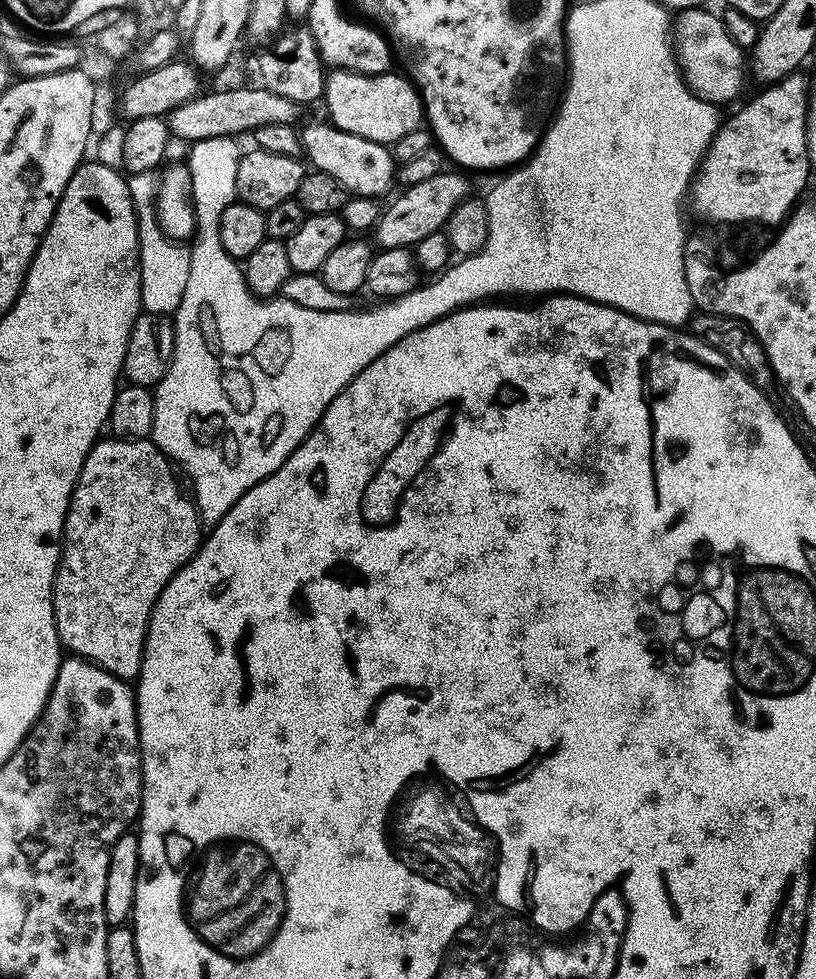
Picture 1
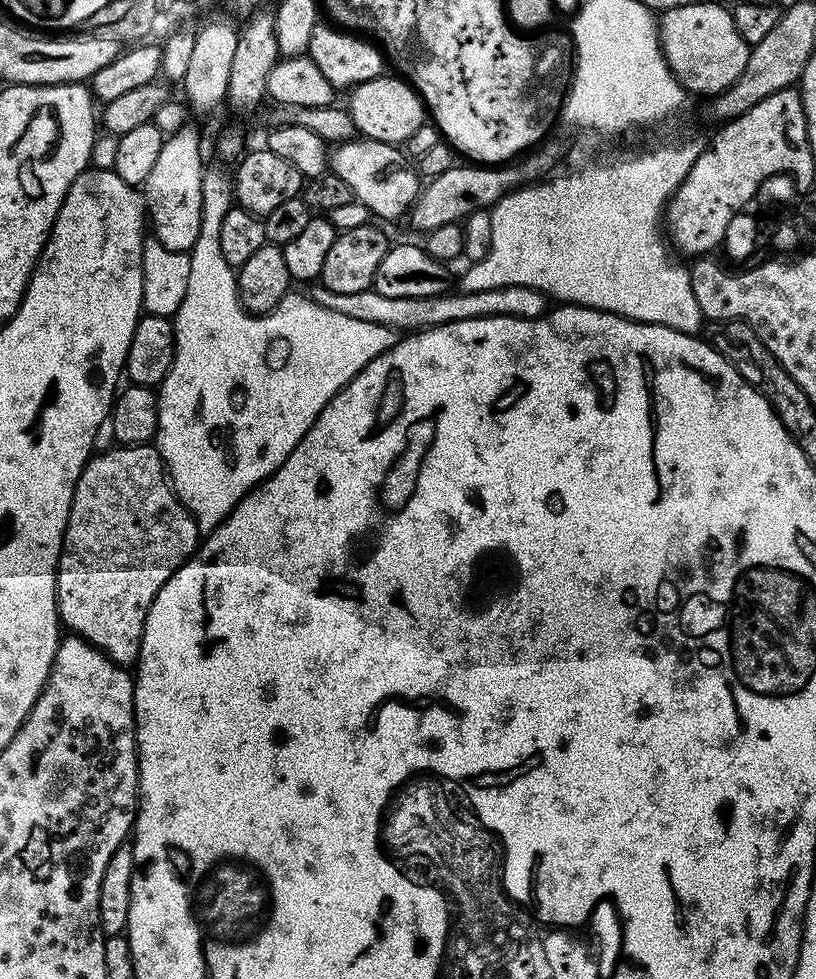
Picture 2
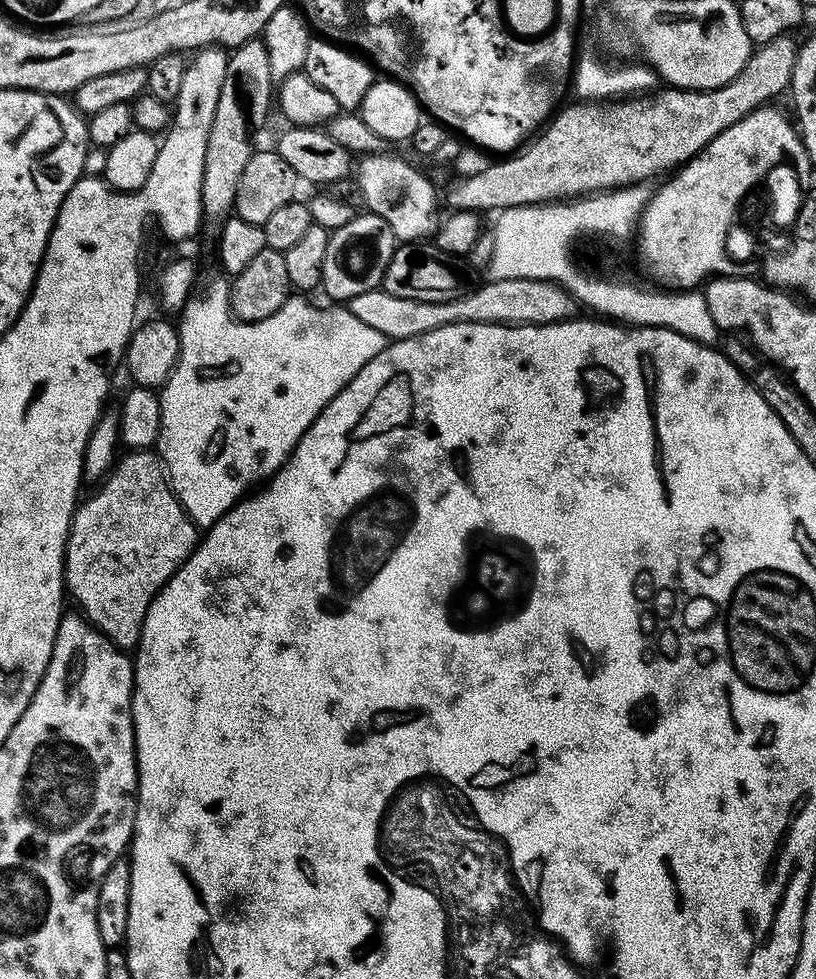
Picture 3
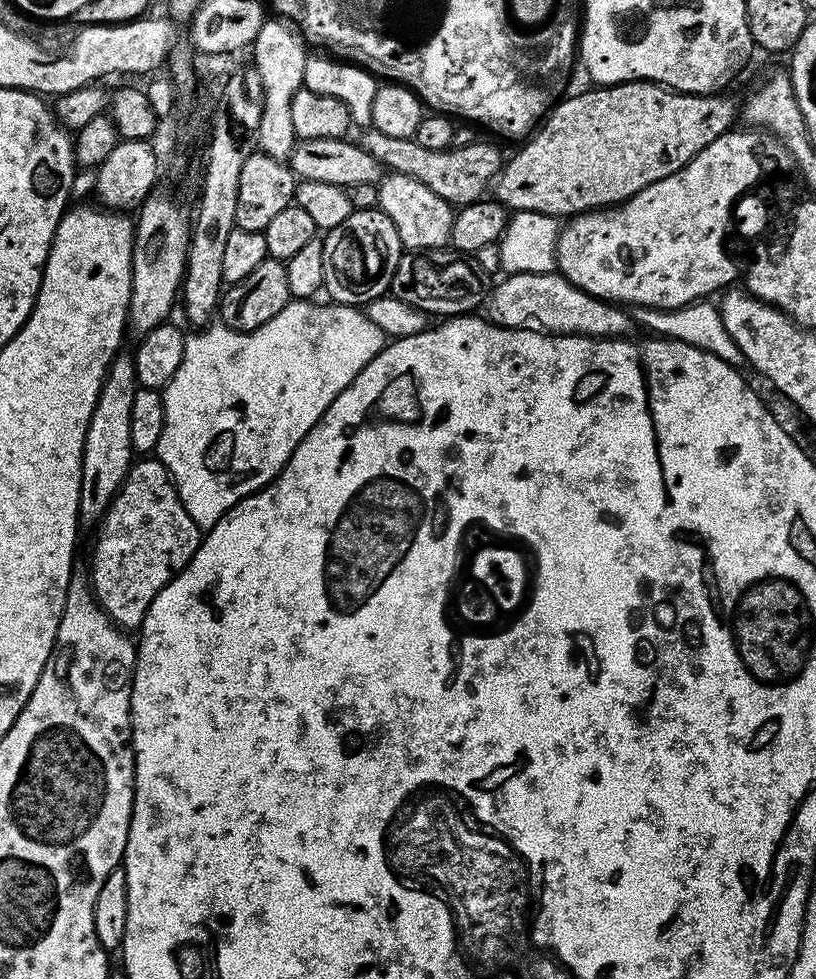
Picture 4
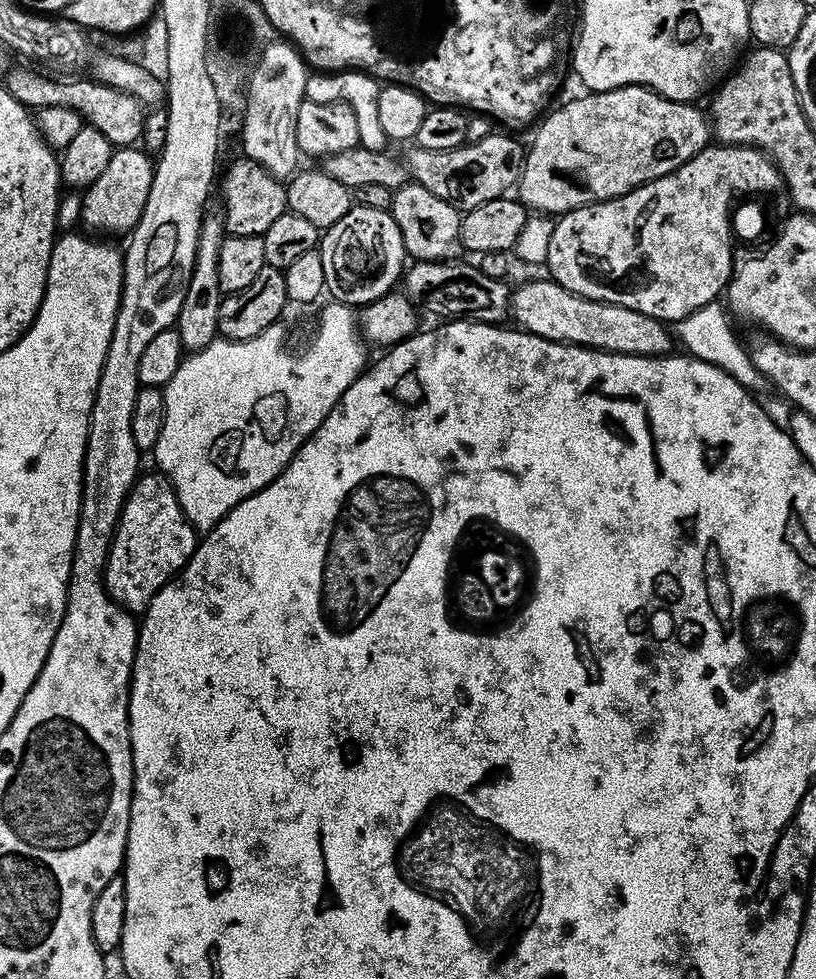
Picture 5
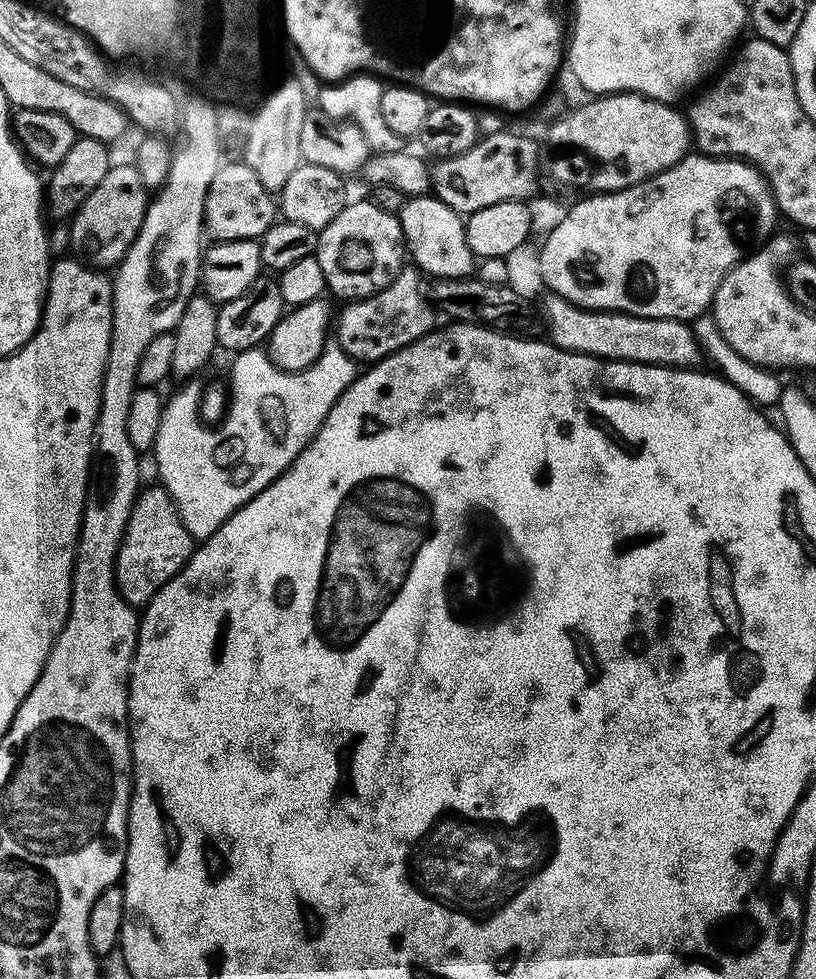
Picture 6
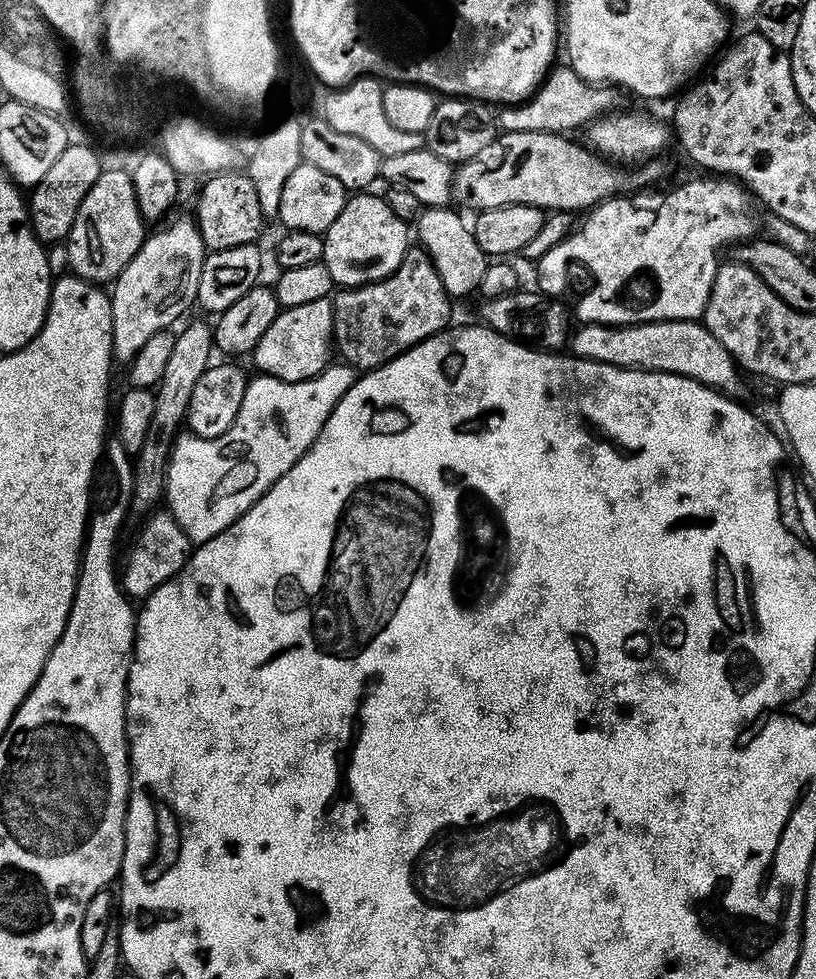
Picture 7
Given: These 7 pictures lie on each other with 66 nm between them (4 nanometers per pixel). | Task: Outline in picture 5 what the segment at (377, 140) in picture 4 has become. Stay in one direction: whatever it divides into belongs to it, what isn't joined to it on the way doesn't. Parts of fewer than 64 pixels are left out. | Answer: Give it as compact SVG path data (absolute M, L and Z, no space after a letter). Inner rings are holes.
M504 135L508 136L484 136L476 141L473 139L450 150L426 150L412 146L402 156L402 160L406 165L407 175L415 183L430 190L430 194L442 198L442 202L450 202L450 206L465 213L474 206L482 206L482 202L490 202L511 193L517 187L520 172L524 169L526 148L512 137L515 135Z

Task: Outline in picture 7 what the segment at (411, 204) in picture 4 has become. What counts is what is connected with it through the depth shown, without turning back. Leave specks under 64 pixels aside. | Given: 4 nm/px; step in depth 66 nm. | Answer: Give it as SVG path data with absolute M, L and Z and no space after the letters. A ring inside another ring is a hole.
M451 207L424 208L414 221L414 232L421 236L422 247L438 270L438 278L442 278L442 286L449 297L468 296L475 293L482 282L482 274L486 274L489 257L478 246L471 227L459 216L459 211L451 212Z

